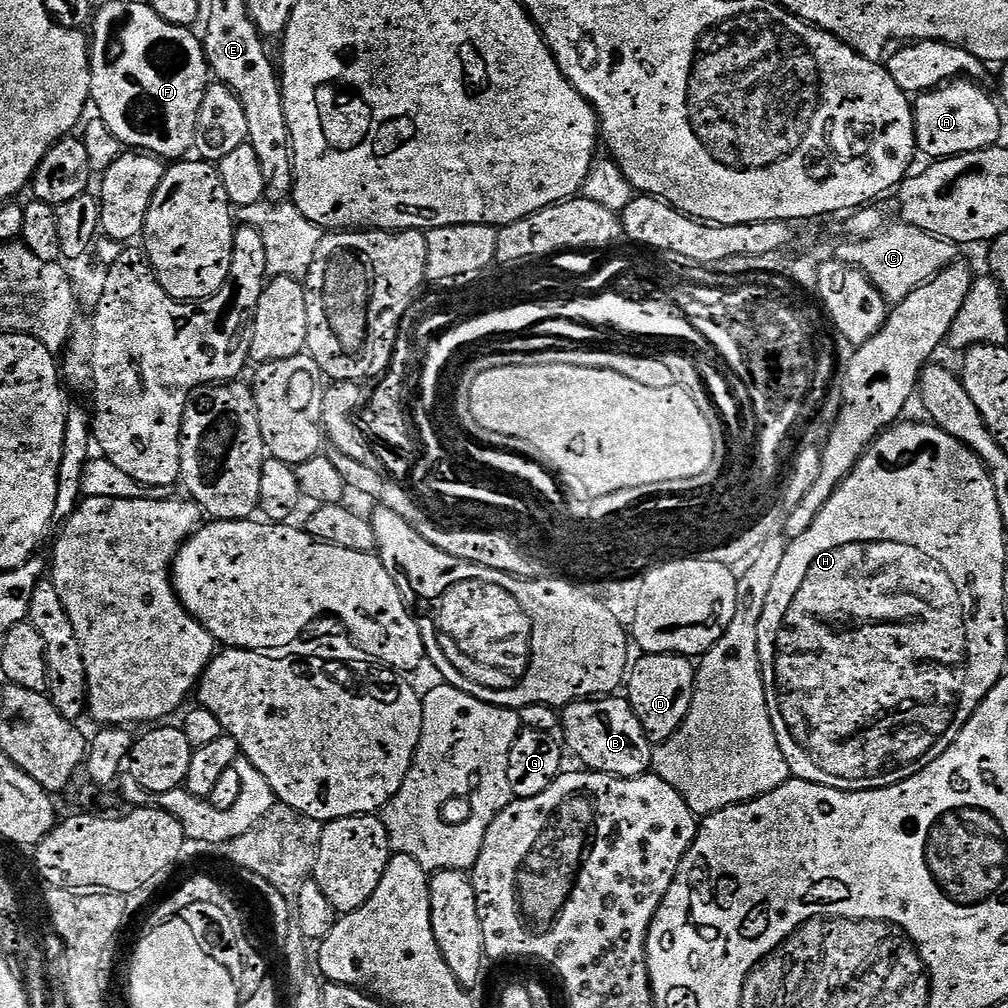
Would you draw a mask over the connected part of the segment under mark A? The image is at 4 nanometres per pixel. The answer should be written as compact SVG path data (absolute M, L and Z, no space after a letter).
M952 82L915 97L916 147L923 155L925 152L932 156L928 158L933 161L947 160L949 156L981 152L1001 143L1001 105L980 87L976 82Z

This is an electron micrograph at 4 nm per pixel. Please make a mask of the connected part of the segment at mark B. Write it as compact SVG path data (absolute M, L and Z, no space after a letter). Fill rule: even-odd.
M609 694L599 698L576 700L562 712L563 743L567 751L581 760L585 769L605 772L611 776L634 778L652 768L654 745L642 722L634 714L630 702L623 695Z

